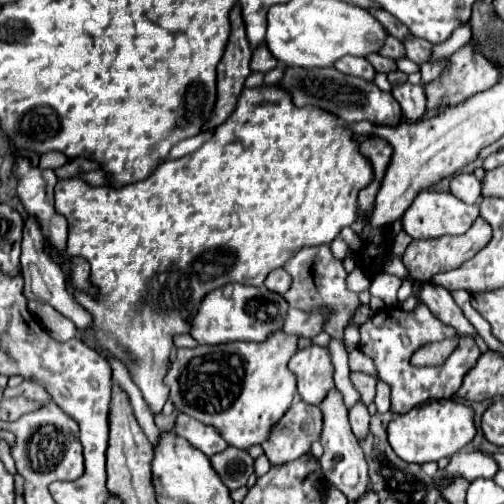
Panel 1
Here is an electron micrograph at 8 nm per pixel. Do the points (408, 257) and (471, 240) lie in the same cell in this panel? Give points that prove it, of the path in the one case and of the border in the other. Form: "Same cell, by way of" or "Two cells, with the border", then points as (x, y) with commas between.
Same cell, by way of (412, 263), (440, 260), (446, 252), (467, 244)

